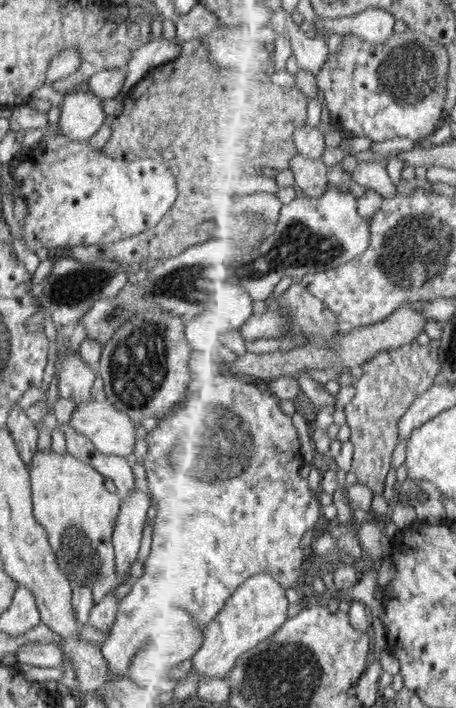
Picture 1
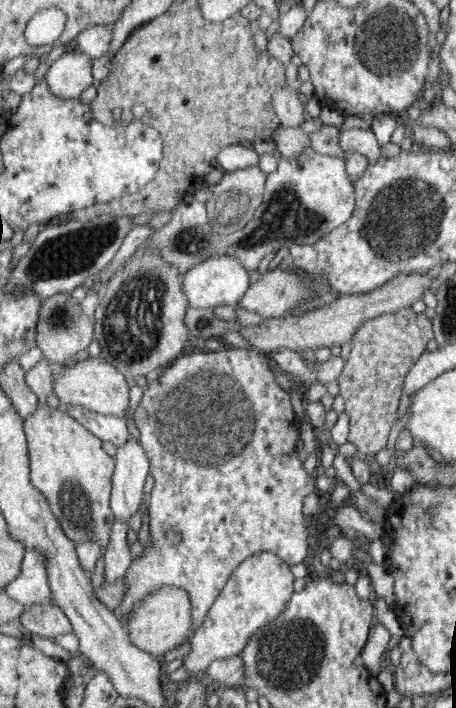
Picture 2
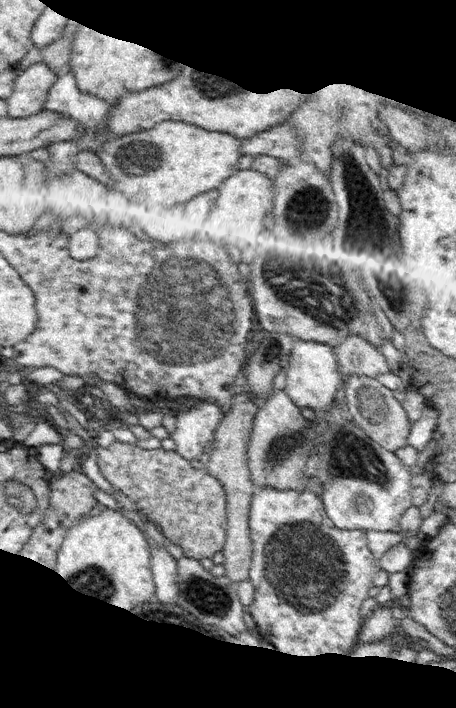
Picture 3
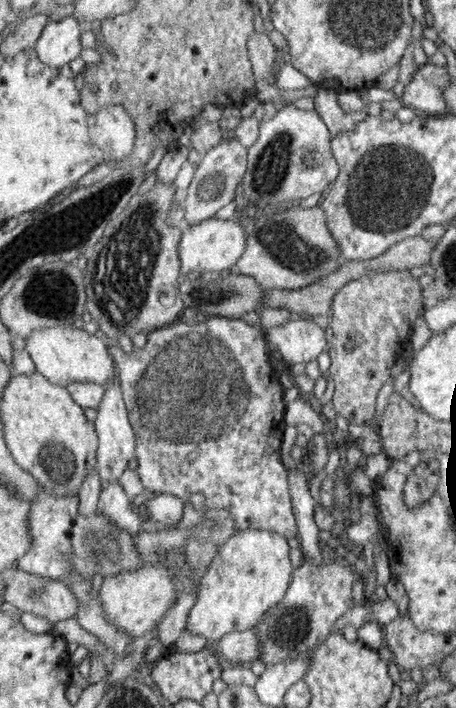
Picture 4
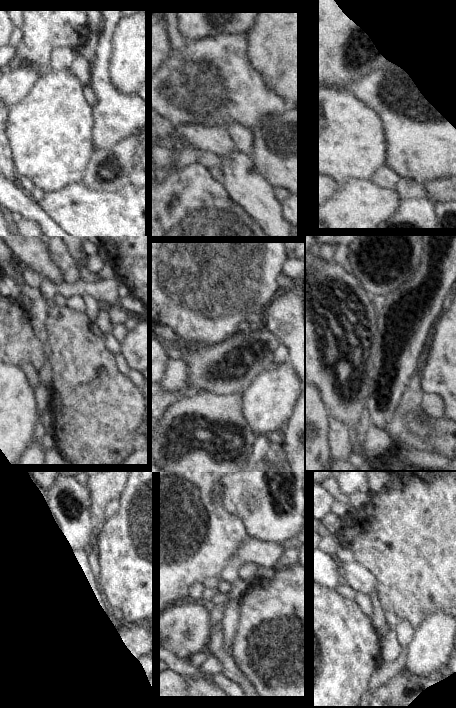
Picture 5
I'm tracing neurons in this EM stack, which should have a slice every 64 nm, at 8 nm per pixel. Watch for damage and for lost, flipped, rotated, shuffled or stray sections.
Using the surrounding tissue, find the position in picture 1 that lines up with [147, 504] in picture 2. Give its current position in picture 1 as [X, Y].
[146, 542]

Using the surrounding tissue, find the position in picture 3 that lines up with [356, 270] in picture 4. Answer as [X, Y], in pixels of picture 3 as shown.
[239, 508]

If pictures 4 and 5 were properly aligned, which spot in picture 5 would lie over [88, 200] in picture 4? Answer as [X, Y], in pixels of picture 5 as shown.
[405, 353]

